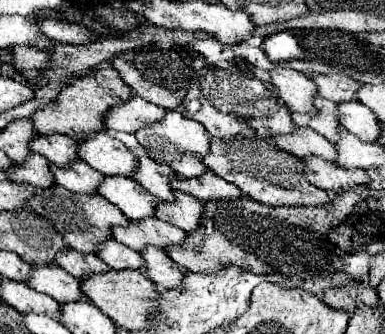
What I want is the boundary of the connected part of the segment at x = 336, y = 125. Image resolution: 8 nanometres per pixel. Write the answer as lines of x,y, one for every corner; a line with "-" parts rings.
315,97
315,107
319,109
319,115
311,117
309,127
317,133
321,133
329,143
337,145
337,135
341,129
341,123
337,119
337,105
329,103
323,97

